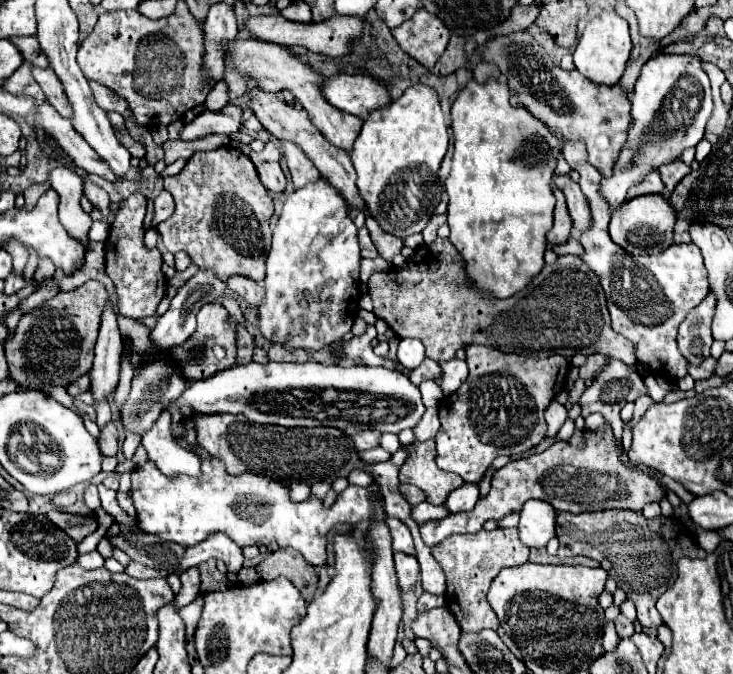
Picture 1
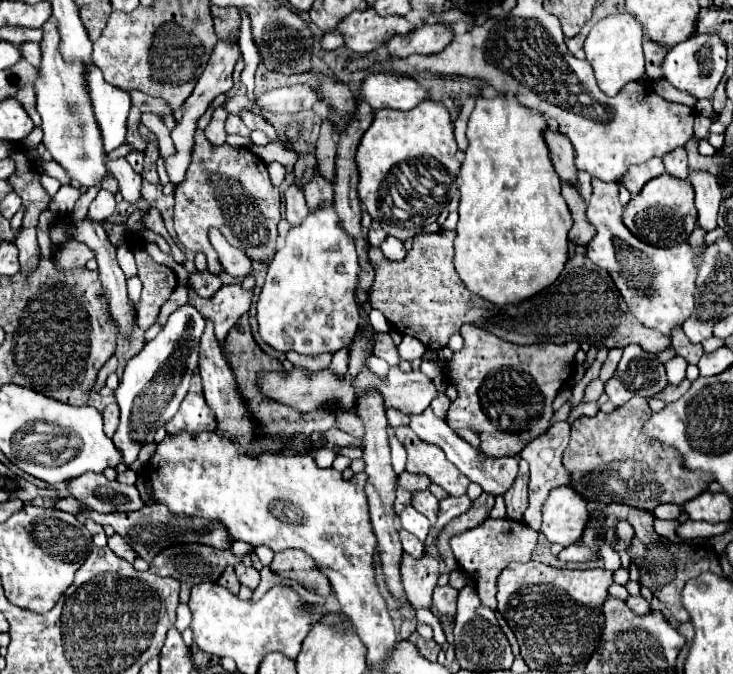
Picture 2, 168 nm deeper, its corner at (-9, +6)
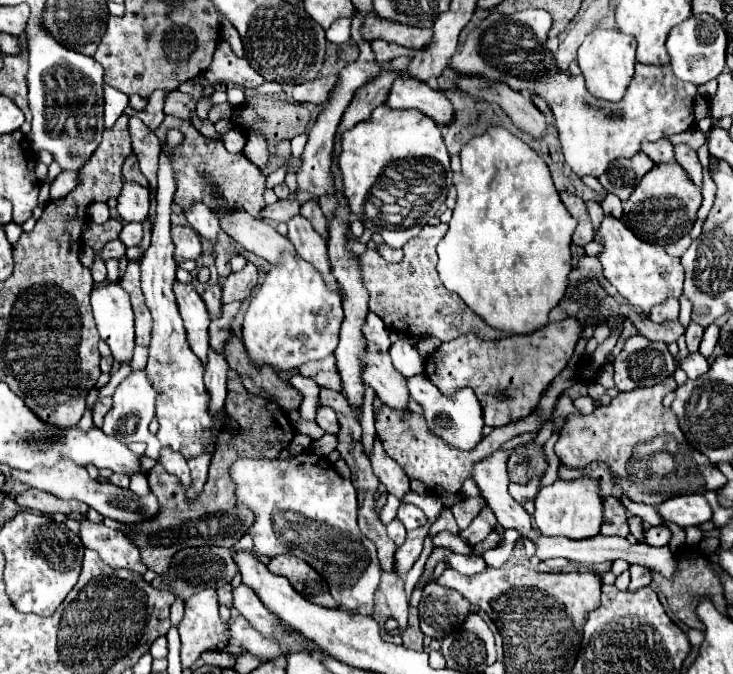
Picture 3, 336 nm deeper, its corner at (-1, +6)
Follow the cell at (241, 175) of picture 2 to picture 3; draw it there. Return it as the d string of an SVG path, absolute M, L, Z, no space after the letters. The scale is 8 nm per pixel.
M166 116L164 122L160 124L160 128L156 130L156 136L164 142L164 136L166 136L166 130L168 128L178 128L184 132L184 142L174 150L174 156L172 156L172 166L176 170L176 180L178 180L178 190L176 190L176 196L174 196L174 202L180 206L180 208L192 208L192 204L208 204L208 208L212 210L218 210L216 216L220 216L220 212L228 212L228 208L244 208L244 212L248 212L250 216L254 216L256 220L262 220L260 214L264 210L264 188L266 188L266 176L244 156L244 154L232 154L224 148L224 142L222 140L210 140L206 136L202 136L190 122L186 120L180 120L180 118L174 118L174 116Z

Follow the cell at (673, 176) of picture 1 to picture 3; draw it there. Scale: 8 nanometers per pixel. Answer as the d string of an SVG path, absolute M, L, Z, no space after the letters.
M658 140L658 142L644 142L642 152L652 158L654 164L668 164L674 162L674 146L670 140Z

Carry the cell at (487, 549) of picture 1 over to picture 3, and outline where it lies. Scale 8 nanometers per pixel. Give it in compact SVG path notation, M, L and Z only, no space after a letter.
M438 532L438 534L432 538L432 542L434 542L434 546L444 546L444 548L450 548L452 552L458 552L458 554L478 556L468 542L464 542L458 534L452 534L452 532Z

